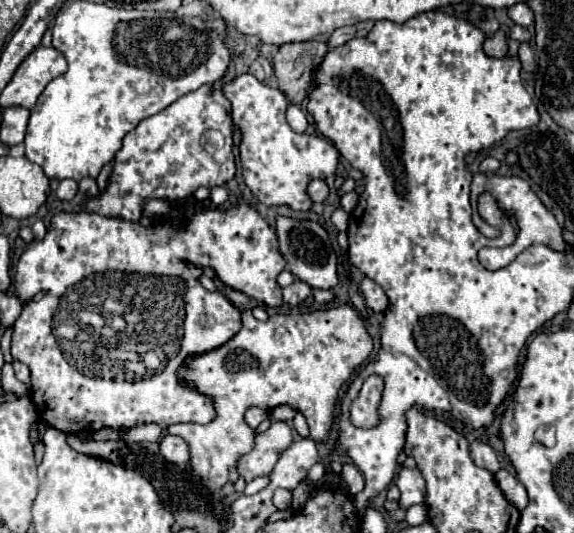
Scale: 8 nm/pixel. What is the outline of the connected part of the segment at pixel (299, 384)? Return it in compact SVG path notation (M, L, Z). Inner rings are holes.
M349 305L309 315L273 313L265 323L255 321L252 311L246 309L241 318L243 329L233 339L217 349L189 355L177 369L179 383L201 395L209 395L217 413L207 425L179 423L167 429L169 435L187 441L191 455L189 469L211 493L227 483L229 469L237 467L239 457L255 445L255 431L243 419L249 407L291 405L305 415L311 437L325 439L333 421L339 387L349 381L373 349L363 321Z

